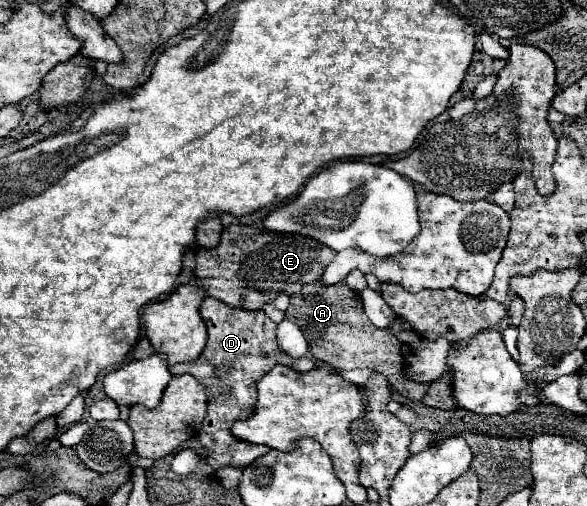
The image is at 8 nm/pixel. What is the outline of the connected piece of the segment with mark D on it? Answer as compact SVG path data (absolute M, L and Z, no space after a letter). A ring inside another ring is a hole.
M205 297L199 307L201 319L207 325L207 345L201 355L191 363L171 365L171 375L189 373L197 377L209 393L209 409L203 419L199 439L203 445L203 459L217 471L223 467L247 467L257 457L265 455L269 447L249 445L231 435L231 423L237 419L247 419L253 413L253 405L257 399L255 381L263 377L263 373L271 371L279 363L290 366L300 373L305 373L315 367L314 361L305 356L300 359L287 357L275 339L277 323L273 323L263 311L247 311L241 307L231 307L219 299Z

